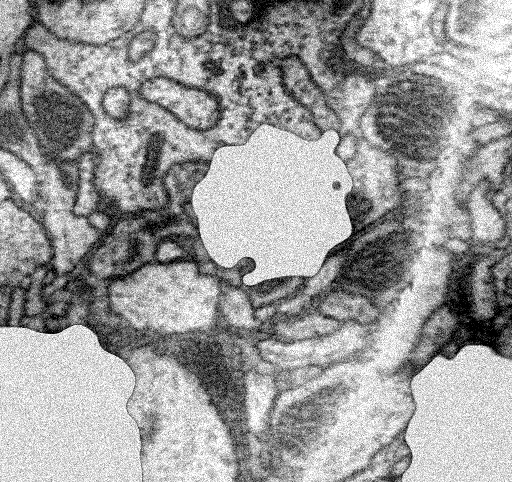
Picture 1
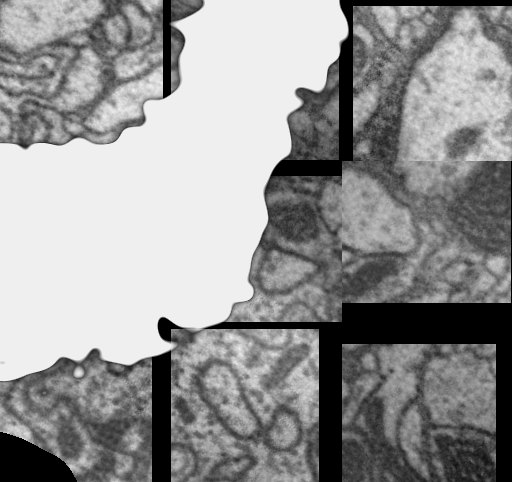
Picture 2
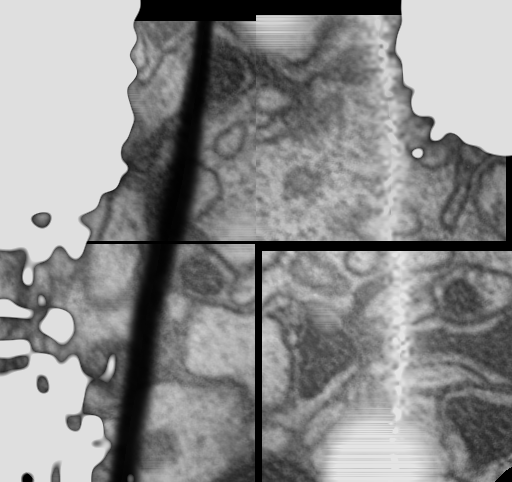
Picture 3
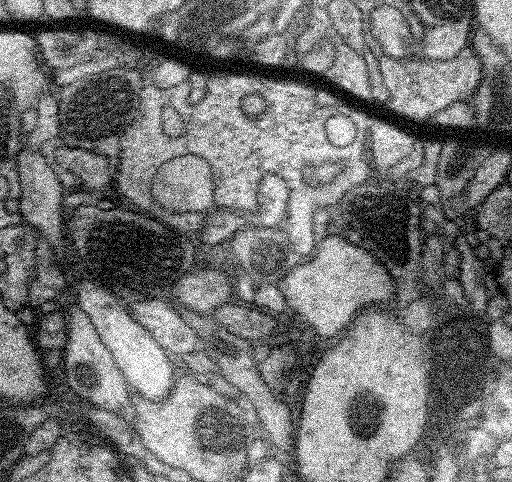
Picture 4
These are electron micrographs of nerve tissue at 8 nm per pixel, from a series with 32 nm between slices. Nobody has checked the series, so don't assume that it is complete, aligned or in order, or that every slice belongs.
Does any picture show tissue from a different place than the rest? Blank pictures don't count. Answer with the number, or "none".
none

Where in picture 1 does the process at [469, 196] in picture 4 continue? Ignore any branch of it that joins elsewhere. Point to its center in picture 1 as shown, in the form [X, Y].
[17, 174]

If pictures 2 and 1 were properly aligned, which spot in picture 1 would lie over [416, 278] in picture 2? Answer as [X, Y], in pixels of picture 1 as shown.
[92, 271]

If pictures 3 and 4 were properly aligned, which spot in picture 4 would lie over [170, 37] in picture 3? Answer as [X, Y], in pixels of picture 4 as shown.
[8, 143]

